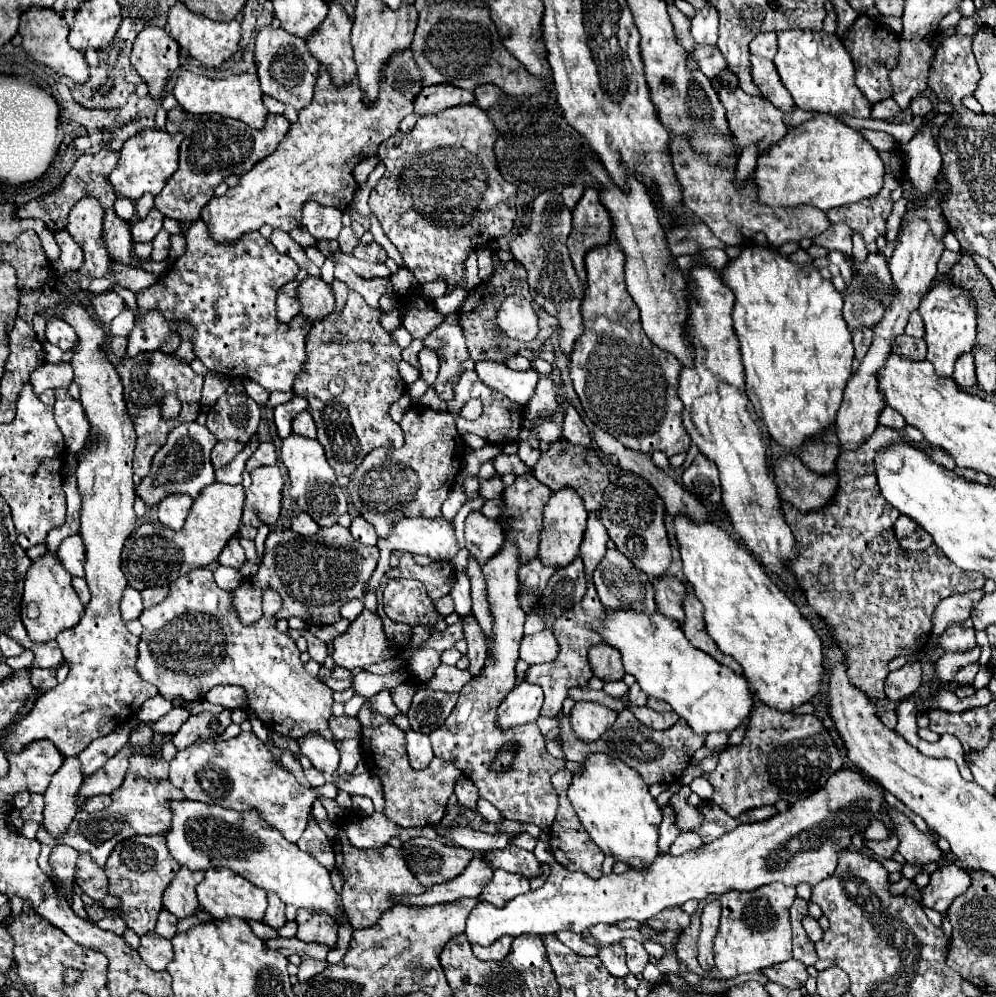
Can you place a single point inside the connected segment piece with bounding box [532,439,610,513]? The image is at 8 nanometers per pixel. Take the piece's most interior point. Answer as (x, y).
(562, 465)

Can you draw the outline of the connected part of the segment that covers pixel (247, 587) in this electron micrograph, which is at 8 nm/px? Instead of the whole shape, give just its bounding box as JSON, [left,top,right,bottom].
[232,525,380,625]

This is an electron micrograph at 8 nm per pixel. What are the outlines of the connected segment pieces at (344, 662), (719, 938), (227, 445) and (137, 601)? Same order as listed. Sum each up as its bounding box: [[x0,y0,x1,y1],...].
[[334,611,398,669],[676,883,796,979],[210,441,244,471],[120,587,142,623]]

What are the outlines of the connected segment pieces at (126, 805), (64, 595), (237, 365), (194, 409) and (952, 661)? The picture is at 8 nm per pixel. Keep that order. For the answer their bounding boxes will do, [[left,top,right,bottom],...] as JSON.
[[36,755,182,869],[22,551,84,643],[138,219,308,391],[116,349,204,477],[936,647,980,683]]

